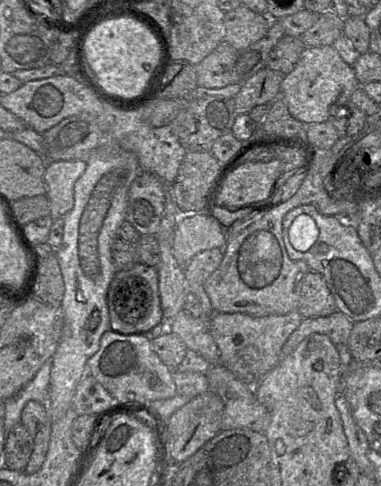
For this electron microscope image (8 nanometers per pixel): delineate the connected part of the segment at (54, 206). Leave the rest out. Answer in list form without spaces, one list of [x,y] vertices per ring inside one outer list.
[[[86,159],[47,161],[44,181],[53,220],[63,218],[73,208],[74,184],[84,173],[86,166]]]

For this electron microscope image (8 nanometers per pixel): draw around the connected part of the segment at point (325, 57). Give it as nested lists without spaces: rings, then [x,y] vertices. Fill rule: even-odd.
[[[333,45],[307,46],[302,51],[294,69],[284,75],[281,96],[289,113],[304,125],[313,125],[329,120],[333,107],[347,104],[359,85],[353,65],[347,64]]]

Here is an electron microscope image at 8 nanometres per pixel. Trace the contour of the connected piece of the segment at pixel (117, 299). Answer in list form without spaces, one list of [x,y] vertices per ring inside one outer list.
[[[137,262],[117,270],[107,293],[110,330],[123,335],[141,335],[164,323],[161,309],[158,270]]]

